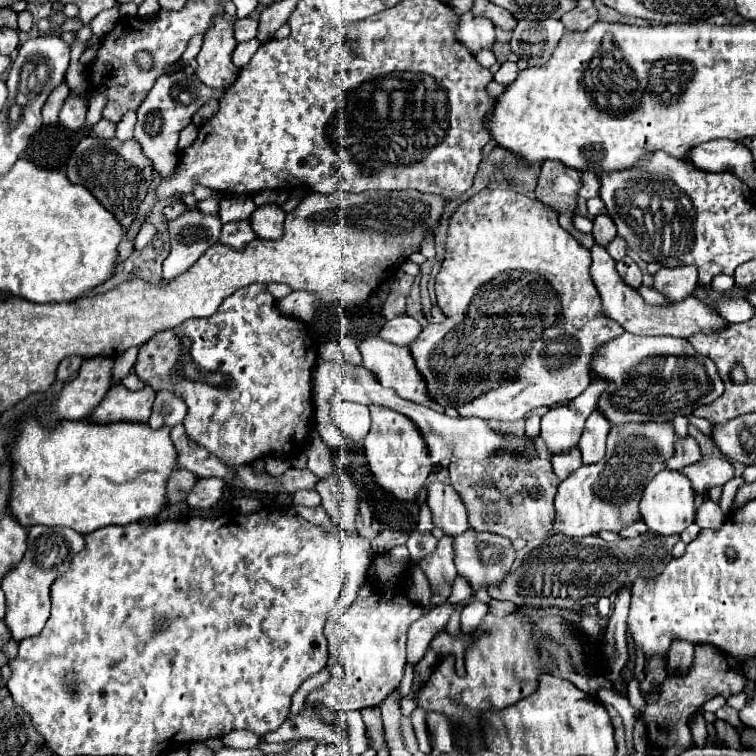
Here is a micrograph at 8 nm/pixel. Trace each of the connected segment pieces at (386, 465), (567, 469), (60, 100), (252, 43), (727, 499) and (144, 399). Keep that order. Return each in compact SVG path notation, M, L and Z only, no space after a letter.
M370 407L370 417L372 417L372 427L364 441L364 453L368 467L374 475L374 483L384 493L400 501L412 501L432 471L432 461L428 457L426 443L420 431L414 427L414 423L410 423L410 419L406 419L402 413L394 409Z
M572 449L572 451L568 451L568 453L554 455L550 461L552 461L554 473L556 473L556 477L558 477L560 481L562 481L562 479L566 479L572 471L576 471L576 469L582 465L580 451L578 451L578 449Z
M64 79L64 81L58 85L58 89L48 97L48 101L46 101L44 109L42 109L44 125L52 125L52 123L56 123L56 121L58 121L58 113L60 113L62 105L64 105L64 101L66 101L68 93L70 93L70 89L68 89L66 79Z
M250 39L250 41L238 43L236 49L234 49L234 53L232 53L232 61L234 61L234 65L236 65L238 69L242 69L242 67L250 61L250 57L256 53L258 47L260 47L258 39Z
M736 477L736 479L730 479L726 485L724 485L724 491L722 491L722 497L720 497L720 507L722 509L730 509L732 507L732 501L734 501L734 495L736 495L736 489L744 485L744 479L742 477Z
M122 383L112 385L100 405L92 411L92 421L114 423L114 421L140 421L148 423L156 393L150 387L130 391Z

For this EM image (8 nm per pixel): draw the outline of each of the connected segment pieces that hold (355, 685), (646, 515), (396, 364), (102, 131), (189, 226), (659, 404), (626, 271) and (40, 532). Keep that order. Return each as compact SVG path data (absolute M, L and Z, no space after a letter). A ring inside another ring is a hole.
M374 553L365 580L372 585L370 599L356 599L344 615L336 615L328 621L324 633L330 643L330 681L314 689L306 697L306 705L324 705L338 713L364 709L378 705L394 687L400 685L406 665L406 631L413 621L422 615L422 607L404 594L393 593L394 586L403 577L390 561L390 553ZM338 655L342 665L342 677L338 679Z
M660 471L644 489L640 501L640 517L646 527L658 535L680 535L688 525L694 523L694 489L690 481L678 471Z
M372 335L372 337L366 337L358 343L358 349L362 353L362 365L384 385L384 387L390 387L394 389L400 397L408 399L408 401L414 401L414 403L422 403L438 413L444 411L442 405L434 403L430 397L428 397L428 391L426 391L426 383L422 383L422 375L418 373L416 365L414 365L414 359L408 351L408 347L398 347L394 343L388 343L384 339L380 339L378 335Z
M100 119L92 129L90 129L90 135L94 137L100 137L100 139L112 139L114 137L114 131L116 131L116 125L106 121L106 119Z
M188 209L184 215L180 215L176 219L170 219L168 221L168 233L170 233L172 249L170 249L170 255L164 261L162 279L170 281L170 279L182 275L186 269L190 269L206 253L206 249L210 249L214 243L218 243L220 231L222 231L220 215L202 213L200 209Z
M624 331L594 351L590 369L608 383L608 389L598 397L596 411L612 425L672 421L676 415L690 415L692 409L716 401L724 391L724 383L710 359L700 357L686 339L666 335L648 337Z
M624 257L616 263L616 271L622 277L622 281L634 289L642 287L642 271L638 269L636 261L632 257Z
M34 525L28 531L28 551L24 559L6 575L2 577L2 589L6 593L6 625L16 641L22 641L26 637L38 635L48 617L50 617L50 585L52 581L68 569L72 555L82 551L84 537L74 529L62 529L62 527L44 527Z

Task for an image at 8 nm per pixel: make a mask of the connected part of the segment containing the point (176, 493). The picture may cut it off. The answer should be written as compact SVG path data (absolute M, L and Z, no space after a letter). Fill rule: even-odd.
M178 469L172 471L172 477L168 479L168 501L170 503L180 503L186 499L188 491L194 487L196 477L186 471L186 469Z

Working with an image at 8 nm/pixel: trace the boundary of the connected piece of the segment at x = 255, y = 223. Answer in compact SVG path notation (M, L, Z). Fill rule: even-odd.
M262 205L250 215L250 225L256 231L258 237L262 239L278 239L282 235L284 227L284 209L278 205Z

